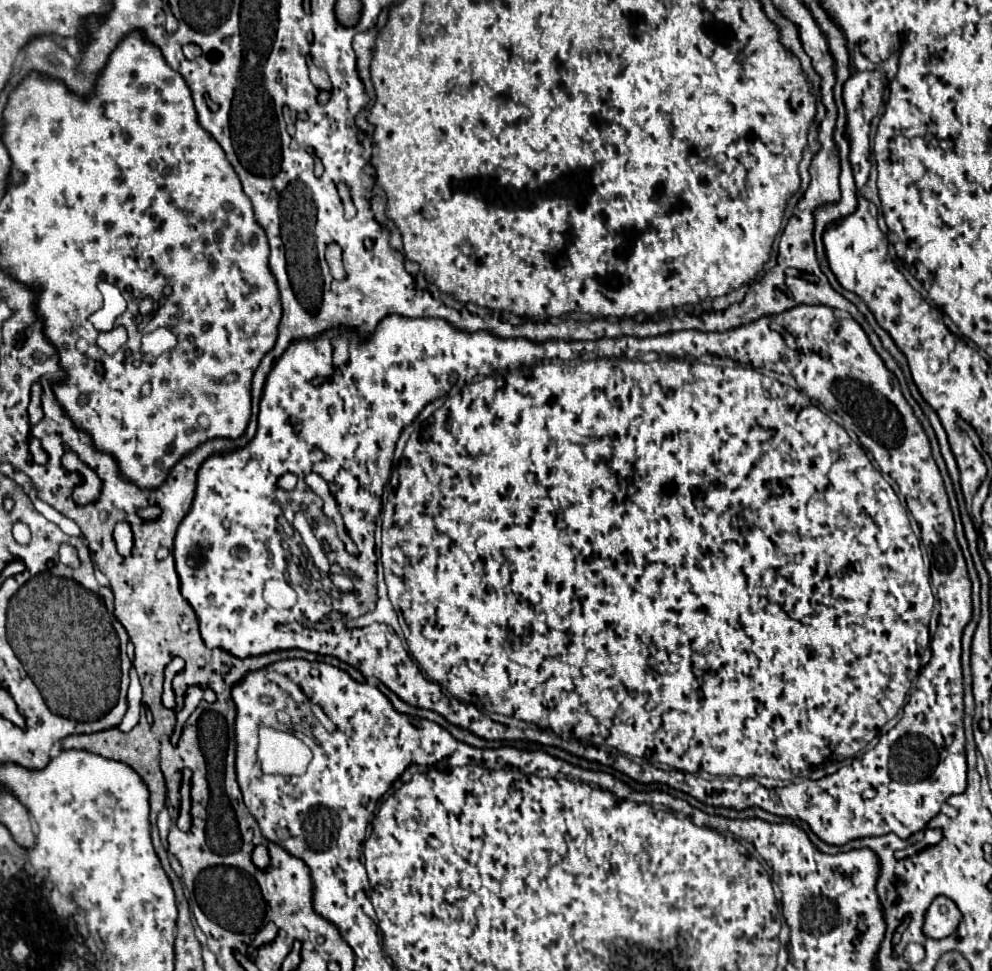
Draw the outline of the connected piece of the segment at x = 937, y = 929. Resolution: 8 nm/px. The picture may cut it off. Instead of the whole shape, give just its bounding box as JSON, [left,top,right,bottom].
[923,897,961,939]

